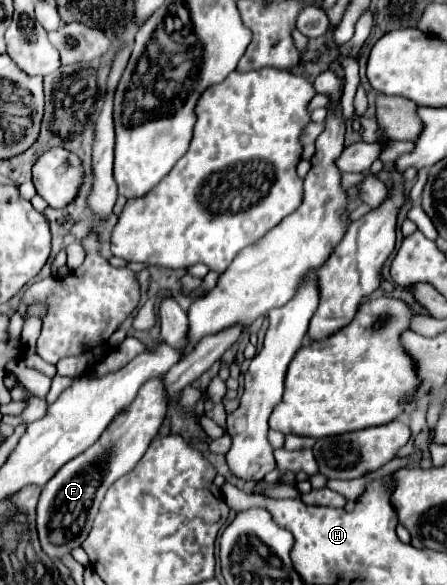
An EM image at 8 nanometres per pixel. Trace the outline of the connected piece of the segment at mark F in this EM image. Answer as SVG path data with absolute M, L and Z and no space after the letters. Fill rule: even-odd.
M150 379L142 385L138 391L138 397L132 401L132 405L126 409L126 413L118 415L108 429L102 433L102 437L86 449L82 455L74 457L46 483L44 495L38 499L38 537L42 551L50 559L62 559L64 555L72 553L72 549L80 547L86 535L92 529L92 521L98 513L100 501L104 499L104 493L108 487L126 475L128 471L134 469L134 465L142 459L146 453L150 441L158 433L164 413L166 413L166 397L164 397L164 387L162 379ZM140 399L150 399L150 401L138 401Z

